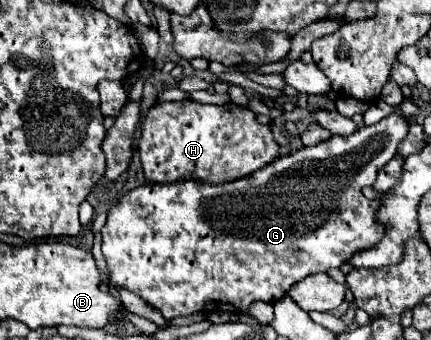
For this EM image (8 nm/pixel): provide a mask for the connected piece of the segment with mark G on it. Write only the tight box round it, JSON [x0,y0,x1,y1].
[101,113,409,319]

